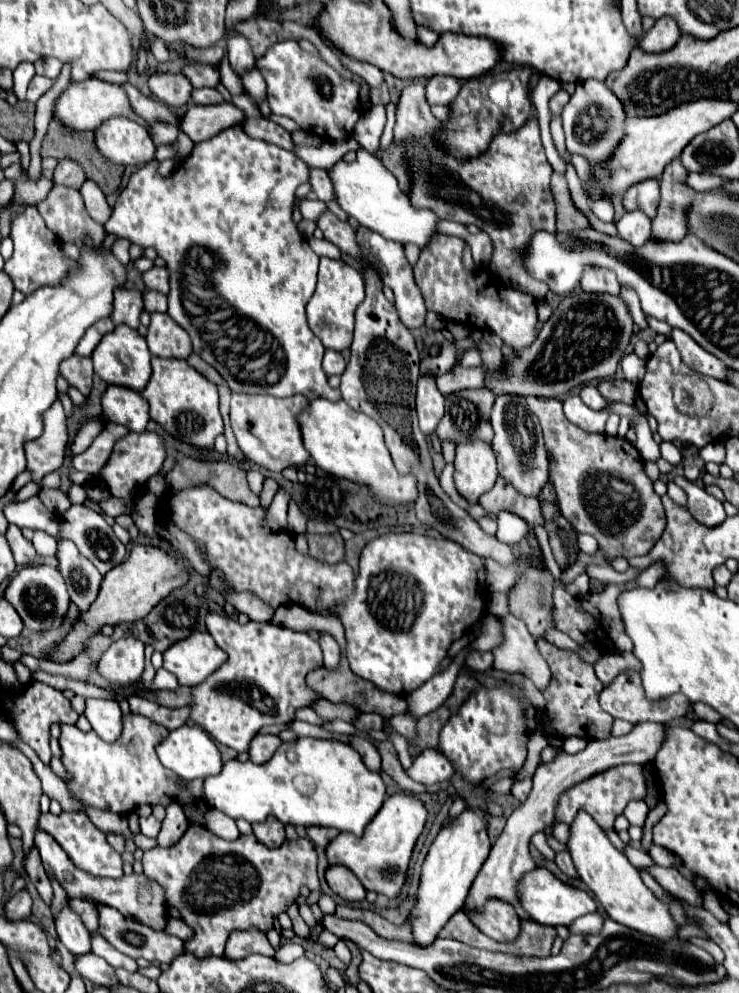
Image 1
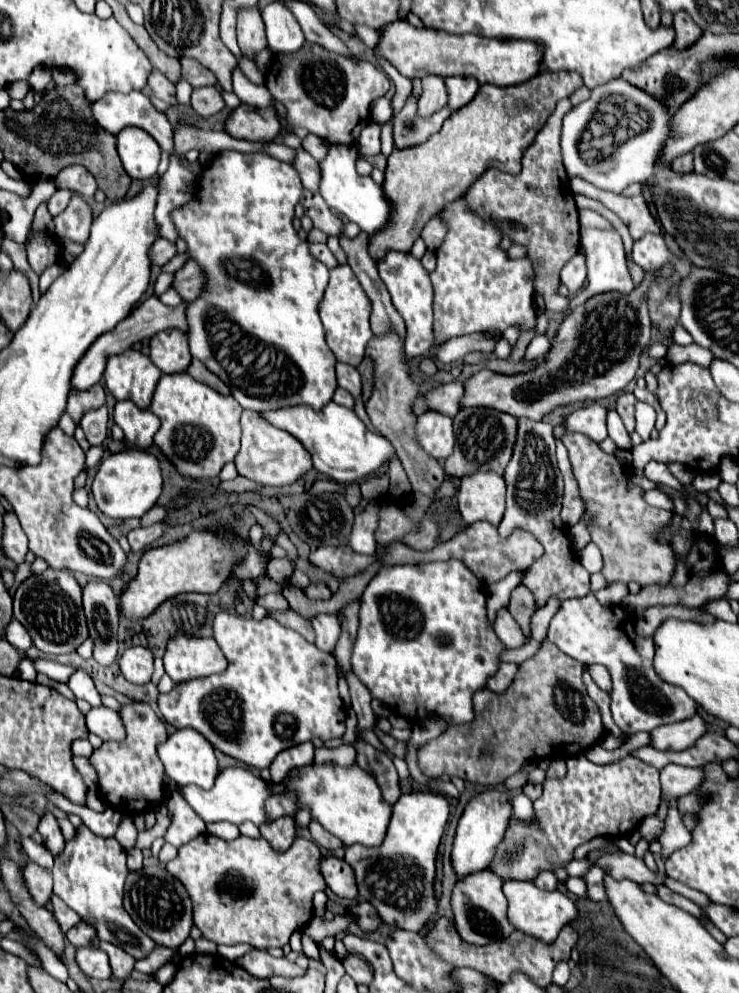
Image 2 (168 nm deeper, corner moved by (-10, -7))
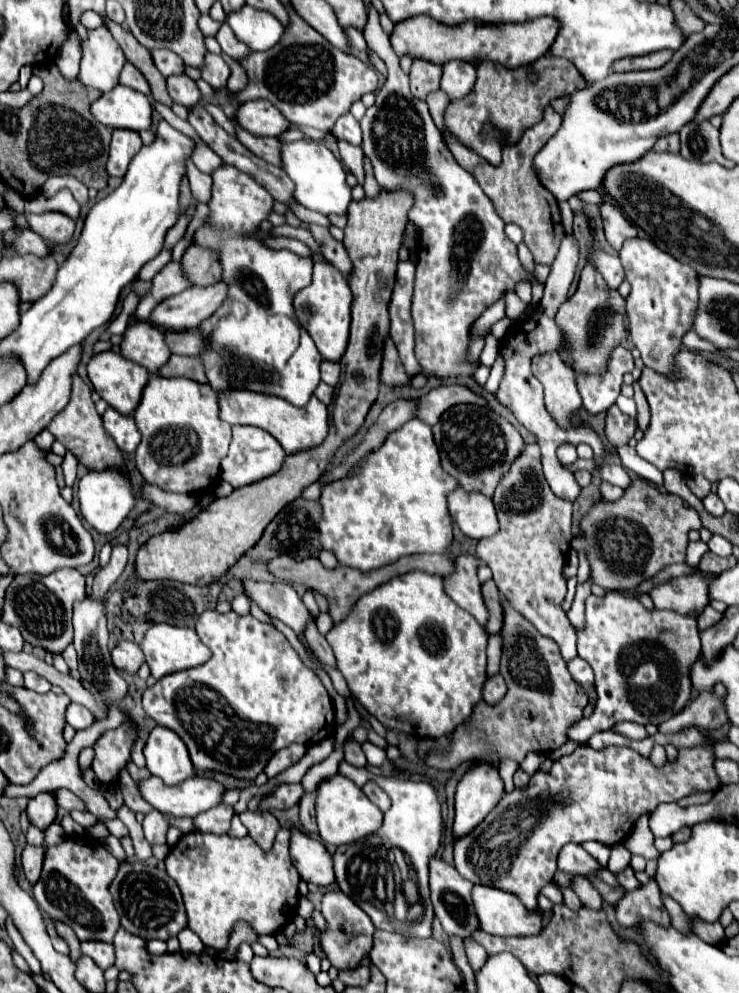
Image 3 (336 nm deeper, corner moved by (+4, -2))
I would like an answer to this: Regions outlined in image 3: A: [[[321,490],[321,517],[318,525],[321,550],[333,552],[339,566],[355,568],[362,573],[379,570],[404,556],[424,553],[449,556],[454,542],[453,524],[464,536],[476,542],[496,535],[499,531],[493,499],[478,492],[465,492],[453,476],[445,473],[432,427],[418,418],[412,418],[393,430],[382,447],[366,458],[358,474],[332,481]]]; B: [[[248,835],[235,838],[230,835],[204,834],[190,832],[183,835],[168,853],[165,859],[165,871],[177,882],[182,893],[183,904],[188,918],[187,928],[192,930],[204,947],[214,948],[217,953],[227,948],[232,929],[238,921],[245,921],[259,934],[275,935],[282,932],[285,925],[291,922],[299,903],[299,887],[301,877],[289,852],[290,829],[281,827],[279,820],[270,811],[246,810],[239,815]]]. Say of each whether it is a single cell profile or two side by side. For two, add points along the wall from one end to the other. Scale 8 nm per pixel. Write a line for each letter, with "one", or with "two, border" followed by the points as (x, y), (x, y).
A: two, border (458, 486), (446, 497), (446, 507), (454, 523)
B: two, border (281, 827), (275, 834), (271, 847), (266, 850), (257, 845), (248, 835)

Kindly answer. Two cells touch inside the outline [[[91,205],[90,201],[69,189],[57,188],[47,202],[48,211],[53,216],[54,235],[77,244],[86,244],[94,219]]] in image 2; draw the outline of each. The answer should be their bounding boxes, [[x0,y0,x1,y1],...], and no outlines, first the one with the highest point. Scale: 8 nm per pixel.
[[47,188,73,216],[53,193,94,244]]

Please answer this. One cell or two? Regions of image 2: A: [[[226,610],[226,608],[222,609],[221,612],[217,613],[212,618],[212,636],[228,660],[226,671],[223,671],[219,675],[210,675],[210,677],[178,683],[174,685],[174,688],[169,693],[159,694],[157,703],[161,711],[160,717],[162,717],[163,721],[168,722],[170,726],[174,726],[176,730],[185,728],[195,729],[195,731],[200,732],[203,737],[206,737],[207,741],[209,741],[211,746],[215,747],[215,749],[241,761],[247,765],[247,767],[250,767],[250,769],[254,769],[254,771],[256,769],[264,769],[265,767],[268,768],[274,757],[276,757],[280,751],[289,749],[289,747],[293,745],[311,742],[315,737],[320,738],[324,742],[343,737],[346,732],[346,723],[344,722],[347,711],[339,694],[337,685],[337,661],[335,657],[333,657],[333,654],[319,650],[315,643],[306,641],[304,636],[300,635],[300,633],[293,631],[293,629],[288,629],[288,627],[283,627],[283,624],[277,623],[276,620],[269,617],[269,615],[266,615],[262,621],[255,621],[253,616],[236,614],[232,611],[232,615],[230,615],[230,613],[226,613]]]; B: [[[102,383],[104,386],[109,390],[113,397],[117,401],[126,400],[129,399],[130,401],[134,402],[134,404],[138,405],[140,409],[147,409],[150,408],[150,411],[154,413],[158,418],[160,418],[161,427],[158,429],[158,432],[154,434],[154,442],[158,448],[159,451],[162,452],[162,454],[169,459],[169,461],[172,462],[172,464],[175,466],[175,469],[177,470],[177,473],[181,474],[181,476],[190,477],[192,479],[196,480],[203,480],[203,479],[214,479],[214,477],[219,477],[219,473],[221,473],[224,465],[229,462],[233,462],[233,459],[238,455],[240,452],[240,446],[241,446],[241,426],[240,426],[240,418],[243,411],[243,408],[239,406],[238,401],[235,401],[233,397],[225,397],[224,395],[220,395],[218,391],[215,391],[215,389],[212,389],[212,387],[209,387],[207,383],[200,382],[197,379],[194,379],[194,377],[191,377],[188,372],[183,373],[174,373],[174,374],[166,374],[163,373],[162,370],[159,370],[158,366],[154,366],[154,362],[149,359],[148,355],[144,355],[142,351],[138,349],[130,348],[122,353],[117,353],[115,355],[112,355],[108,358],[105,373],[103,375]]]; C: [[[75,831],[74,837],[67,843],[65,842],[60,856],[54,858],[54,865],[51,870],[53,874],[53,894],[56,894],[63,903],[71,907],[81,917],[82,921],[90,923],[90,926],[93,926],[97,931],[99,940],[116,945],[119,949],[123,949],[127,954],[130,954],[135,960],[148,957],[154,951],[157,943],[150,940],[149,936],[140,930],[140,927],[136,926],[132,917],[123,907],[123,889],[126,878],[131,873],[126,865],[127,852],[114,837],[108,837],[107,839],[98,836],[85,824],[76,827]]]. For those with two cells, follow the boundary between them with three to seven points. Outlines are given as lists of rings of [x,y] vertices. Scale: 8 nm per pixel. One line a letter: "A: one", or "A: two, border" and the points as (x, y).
A: one
B: two, border (163, 373), (155, 386), (148, 405), (149, 407)
C: one

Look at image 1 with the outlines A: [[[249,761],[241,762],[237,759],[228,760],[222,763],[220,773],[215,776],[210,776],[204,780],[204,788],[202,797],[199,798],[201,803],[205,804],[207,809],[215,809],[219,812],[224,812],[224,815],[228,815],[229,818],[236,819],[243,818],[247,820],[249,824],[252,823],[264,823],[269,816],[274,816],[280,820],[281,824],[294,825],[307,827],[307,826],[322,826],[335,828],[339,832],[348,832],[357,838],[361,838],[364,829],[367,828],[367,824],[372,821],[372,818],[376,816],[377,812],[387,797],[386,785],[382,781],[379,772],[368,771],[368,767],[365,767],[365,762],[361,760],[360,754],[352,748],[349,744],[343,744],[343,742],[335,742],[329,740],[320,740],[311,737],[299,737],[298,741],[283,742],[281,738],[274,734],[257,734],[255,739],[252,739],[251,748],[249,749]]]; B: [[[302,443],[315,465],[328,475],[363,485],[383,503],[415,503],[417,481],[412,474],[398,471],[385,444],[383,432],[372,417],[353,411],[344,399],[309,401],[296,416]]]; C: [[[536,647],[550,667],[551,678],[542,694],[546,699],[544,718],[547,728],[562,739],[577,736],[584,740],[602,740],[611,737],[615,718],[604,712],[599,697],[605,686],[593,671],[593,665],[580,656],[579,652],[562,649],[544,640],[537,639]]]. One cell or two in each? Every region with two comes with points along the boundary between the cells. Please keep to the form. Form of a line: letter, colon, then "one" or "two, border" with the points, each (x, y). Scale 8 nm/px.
A: two, border (283, 742), (271, 757), (263, 763), (249, 761)
B: one
C: one

